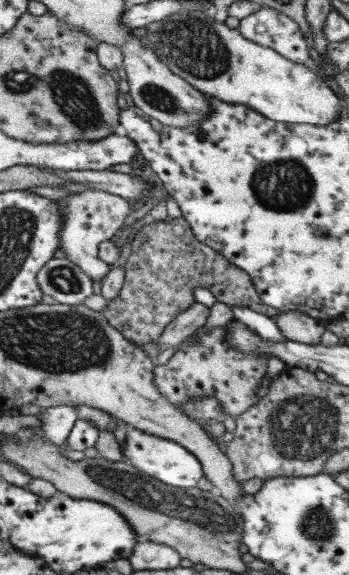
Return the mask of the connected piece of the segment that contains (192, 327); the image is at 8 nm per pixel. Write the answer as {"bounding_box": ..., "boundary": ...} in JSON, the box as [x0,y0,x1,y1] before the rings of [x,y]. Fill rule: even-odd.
{"bounding_box":[156,301,211,350],"boundary":[[[197,301],[186,310],[178,314],[168,326],[163,328],[162,334],[157,338],[156,343],[162,350],[170,346],[178,345],[187,340],[191,334],[195,334],[201,326],[206,324],[211,310]]]}

